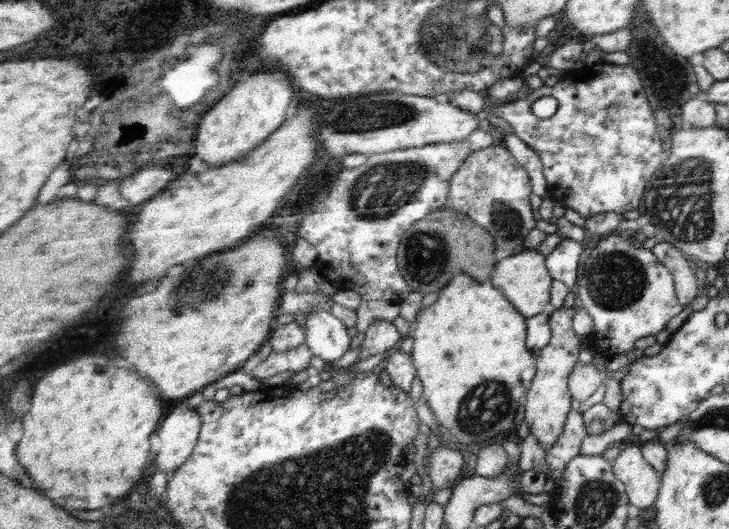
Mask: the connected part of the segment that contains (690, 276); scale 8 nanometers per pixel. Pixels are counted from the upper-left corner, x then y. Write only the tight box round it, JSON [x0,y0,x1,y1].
[653,242,698,307]

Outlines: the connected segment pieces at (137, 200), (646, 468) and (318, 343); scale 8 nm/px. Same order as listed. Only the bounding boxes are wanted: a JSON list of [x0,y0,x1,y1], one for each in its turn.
[[120,166,178,206],[615,441,661,509],[303,307,354,362]]

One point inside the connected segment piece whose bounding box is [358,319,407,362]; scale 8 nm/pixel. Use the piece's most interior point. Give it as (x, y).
(383, 335)

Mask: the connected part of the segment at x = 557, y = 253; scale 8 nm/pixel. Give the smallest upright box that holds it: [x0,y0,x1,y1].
[547,238,584,289]

